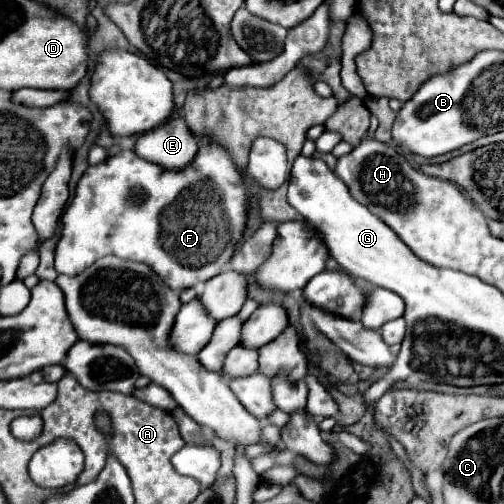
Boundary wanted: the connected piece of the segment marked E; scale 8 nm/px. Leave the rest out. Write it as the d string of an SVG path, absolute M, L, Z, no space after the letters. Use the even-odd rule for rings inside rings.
M173 115L165 125L141 135L135 153L163 169L179 171L191 165L197 149L197 139L187 129L185 119Z

